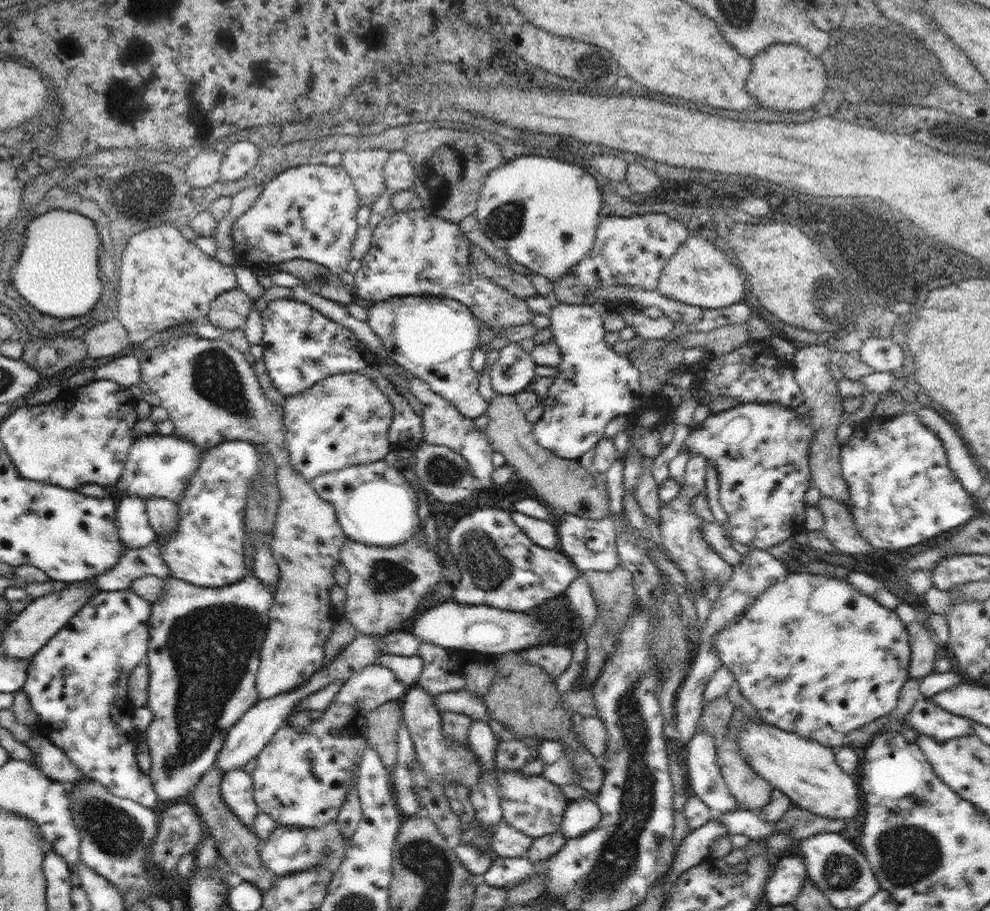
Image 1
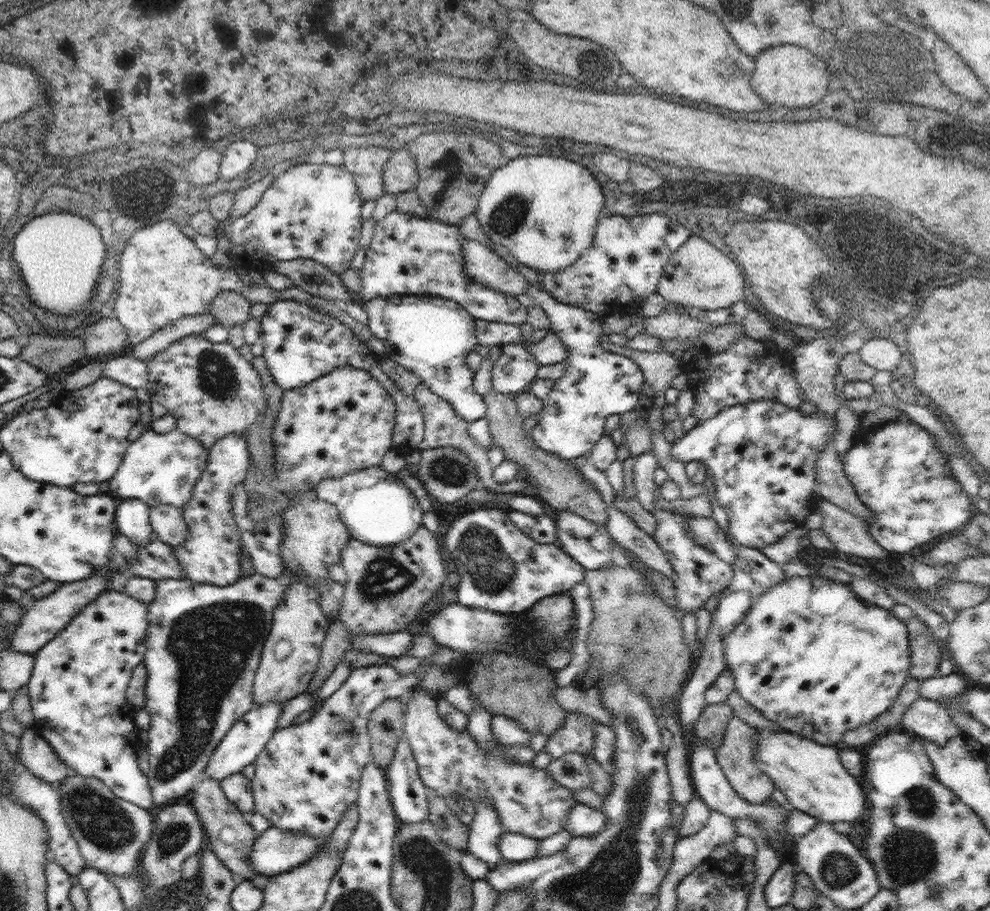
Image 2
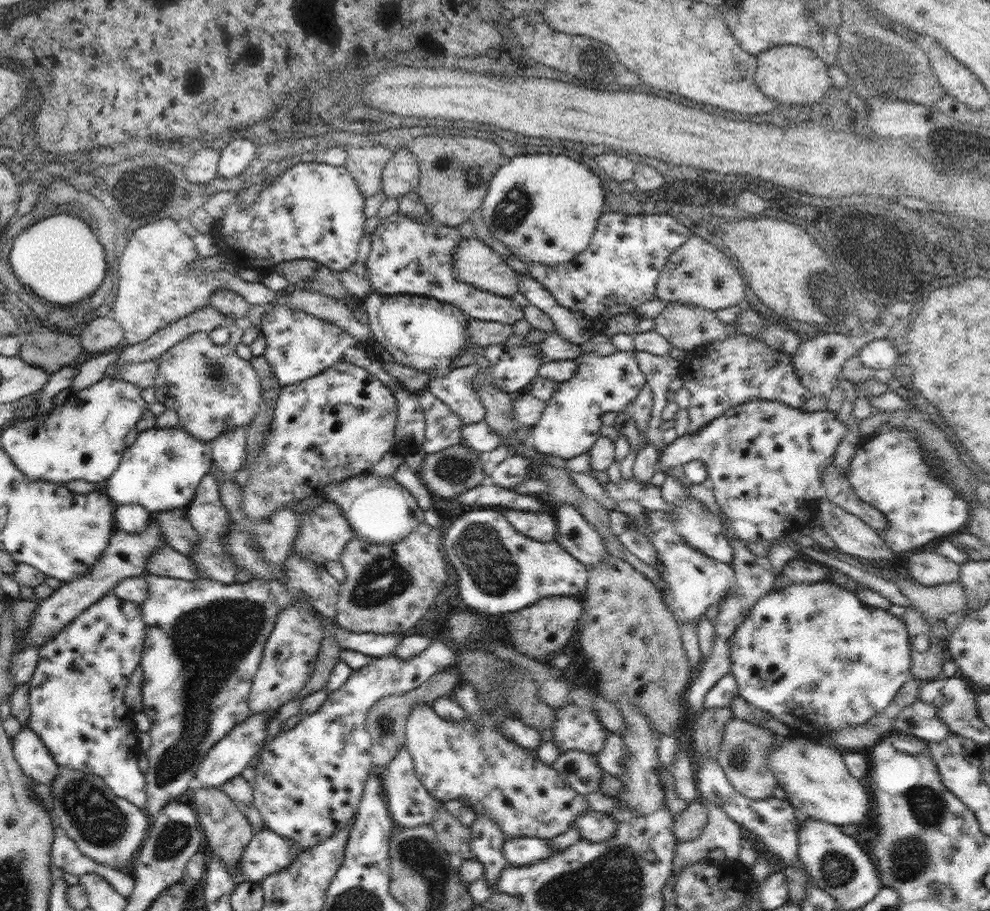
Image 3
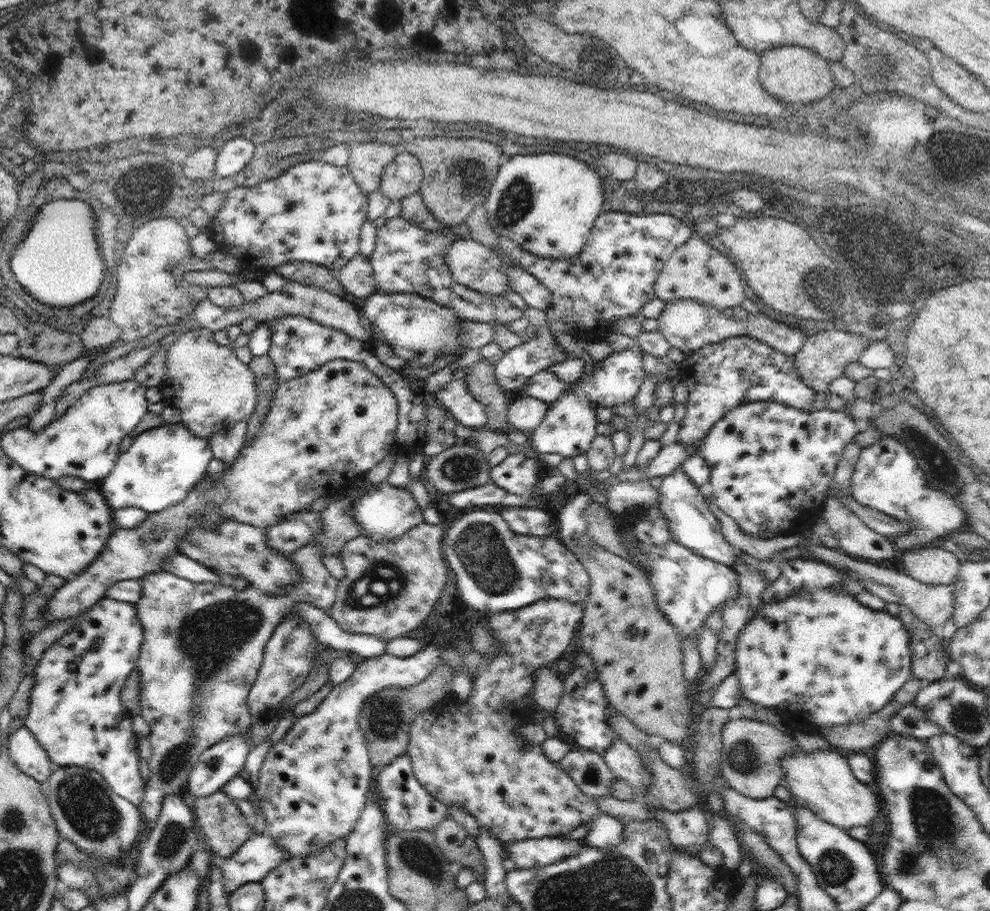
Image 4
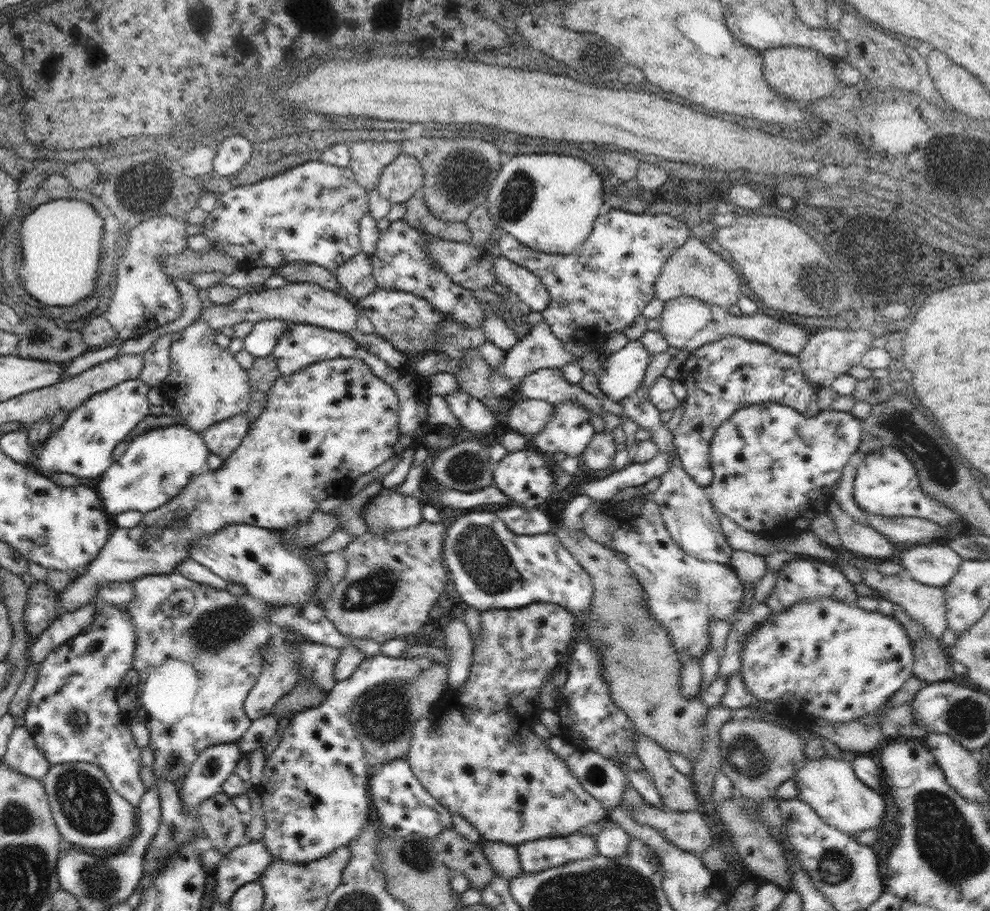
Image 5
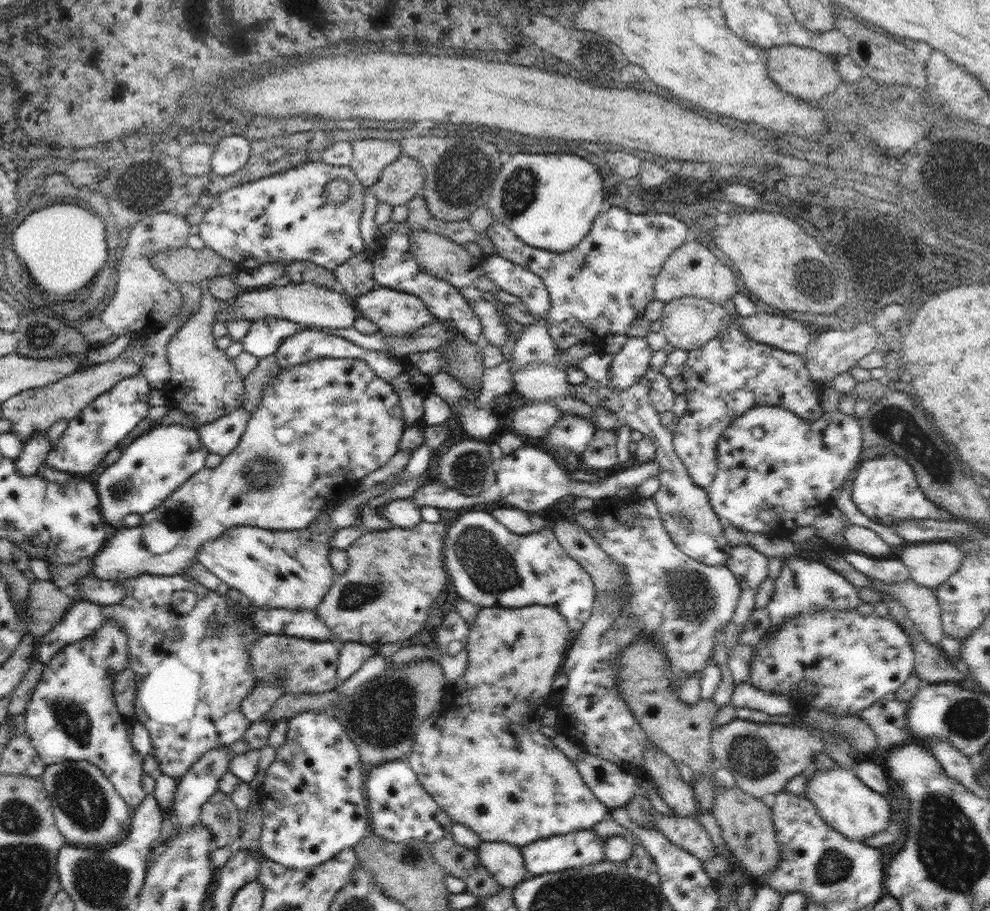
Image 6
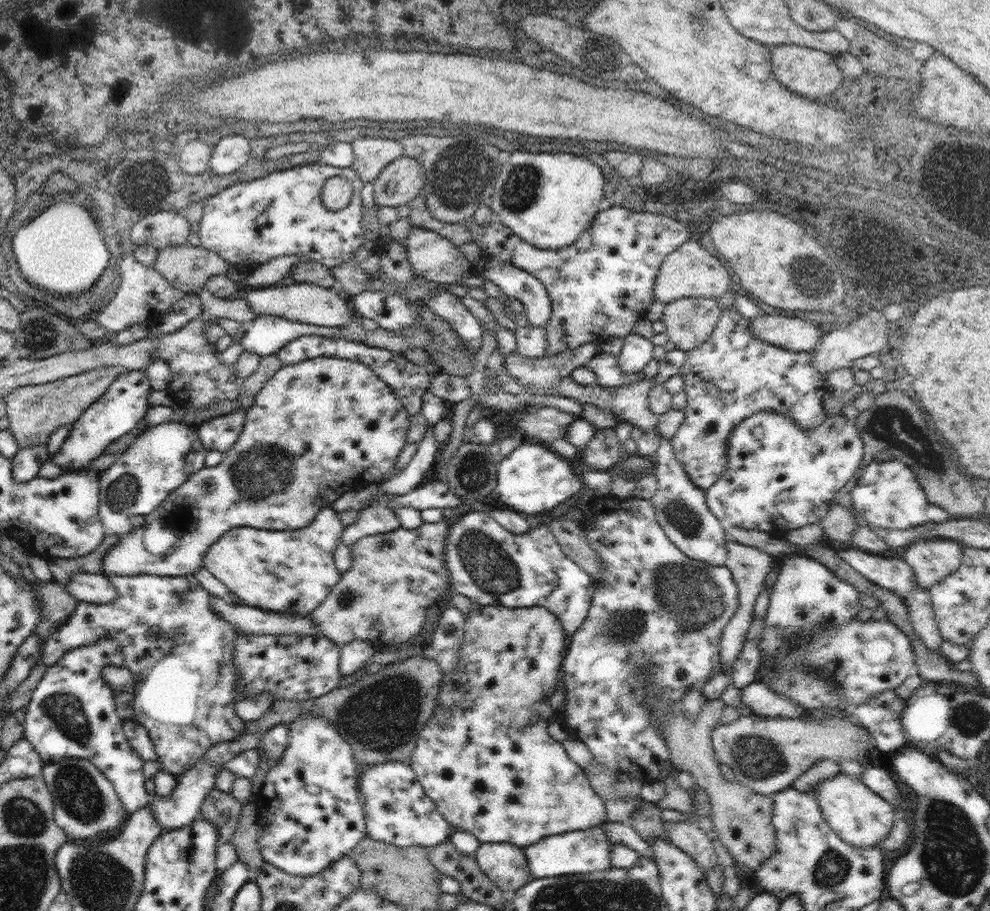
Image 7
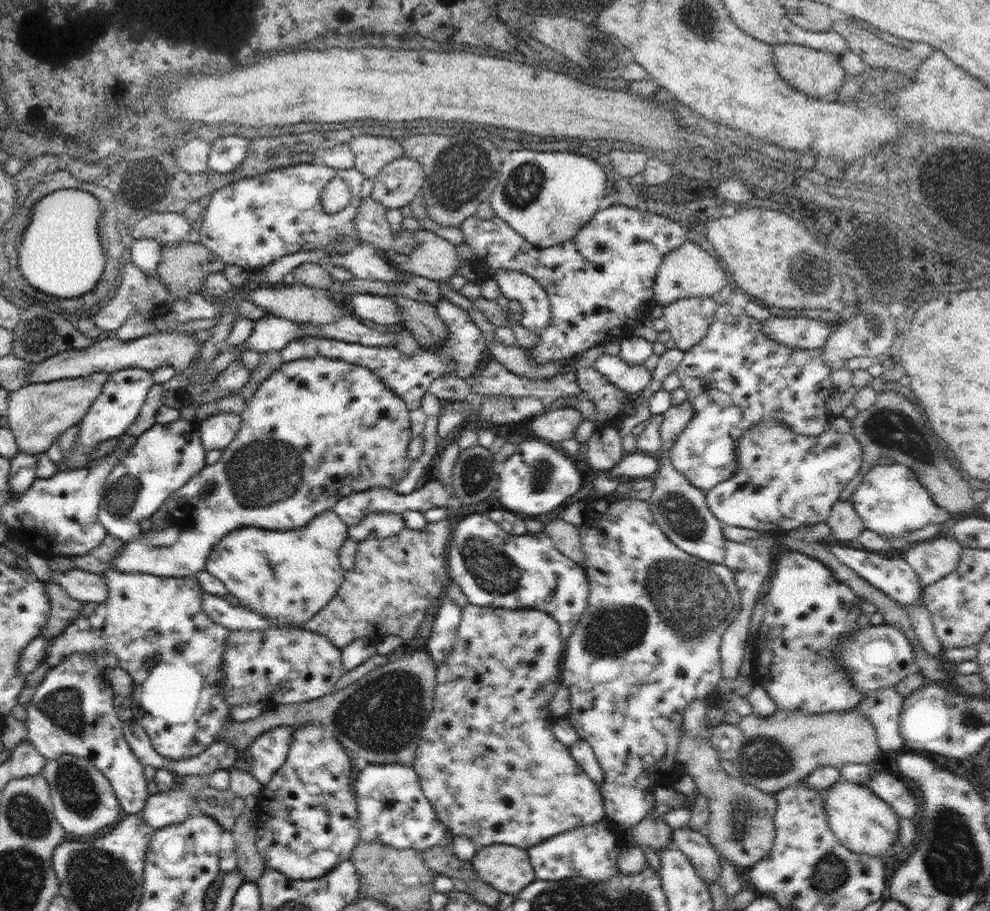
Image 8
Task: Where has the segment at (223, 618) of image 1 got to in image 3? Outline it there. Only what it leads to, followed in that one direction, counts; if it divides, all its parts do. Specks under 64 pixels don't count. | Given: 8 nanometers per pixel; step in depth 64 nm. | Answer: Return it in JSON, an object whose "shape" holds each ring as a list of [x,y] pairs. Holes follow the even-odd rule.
{"shape":[[[292,555],[284,562],[282,575],[270,581],[252,577],[244,583],[222,584],[216,580],[182,580],[154,574],[145,574],[144,578],[148,581],[148,598],[141,604],[142,619],[146,623],[146,640],[140,660],[144,676],[142,712],[150,720],[151,729],[147,733],[152,739],[146,753],[149,767],[145,774],[145,809],[153,820],[168,800],[178,798],[193,785],[194,774],[198,772],[204,756],[251,714],[249,695],[253,678],[260,668],[264,647],[274,630],[278,613],[296,603],[300,597],[306,597],[319,614],[334,621],[341,584],[328,571],[315,566],[314,562]]]}

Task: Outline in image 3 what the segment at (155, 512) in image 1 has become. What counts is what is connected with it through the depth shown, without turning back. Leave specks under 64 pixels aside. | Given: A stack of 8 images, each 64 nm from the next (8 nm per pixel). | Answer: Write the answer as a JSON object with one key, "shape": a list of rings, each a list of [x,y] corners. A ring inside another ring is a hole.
{"shape":[[[164,509],[154,513],[152,517],[160,524],[162,536],[166,536],[166,544],[186,556],[194,555],[196,545],[202,541],[196,528],[190,524],[182,509]]]}

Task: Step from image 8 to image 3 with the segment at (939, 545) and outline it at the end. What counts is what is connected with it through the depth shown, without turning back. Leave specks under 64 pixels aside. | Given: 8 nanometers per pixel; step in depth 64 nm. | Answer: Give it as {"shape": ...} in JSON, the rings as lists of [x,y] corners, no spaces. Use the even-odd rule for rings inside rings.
{"shape":[[[914,551],[908,558],[908,568],[912,578],[924,586],[951,583],[960,578],[960,564],[936,551]]]}

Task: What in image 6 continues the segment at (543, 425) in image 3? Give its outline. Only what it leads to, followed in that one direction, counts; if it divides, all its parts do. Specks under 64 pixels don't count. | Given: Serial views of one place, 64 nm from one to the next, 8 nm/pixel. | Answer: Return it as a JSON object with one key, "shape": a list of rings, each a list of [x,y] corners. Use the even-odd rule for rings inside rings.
{"shape":[[[628,337],[622,353],[612,359],[612,379],[606,384],[616,392],[628,390],[643,378],[648,370],[653,351],[648,347],[645,338]],[[565,411],[562,413],[562,419],[558,419],[550,427],[548,435],[542,438],[542,442],[546,450],[555,454],[559,448],[566,448],[580,456],[592,440],[595,429],[595,425],[589,419]]]}

